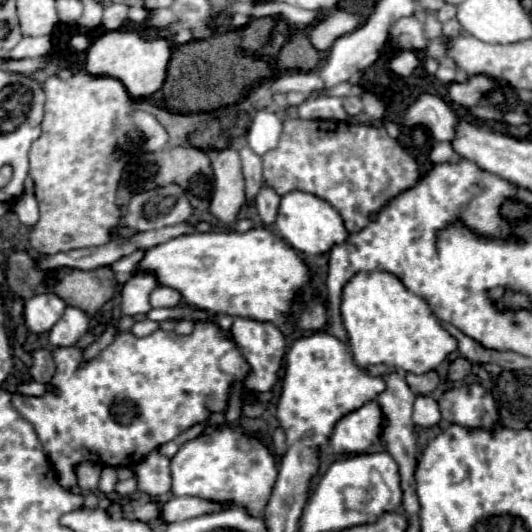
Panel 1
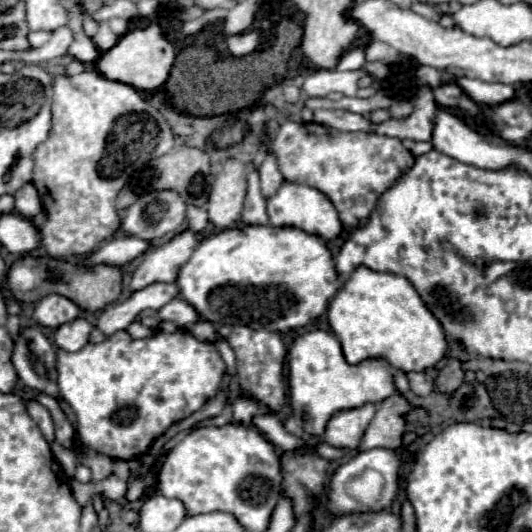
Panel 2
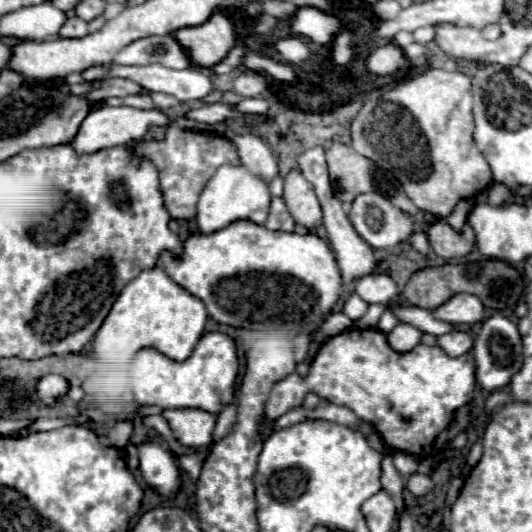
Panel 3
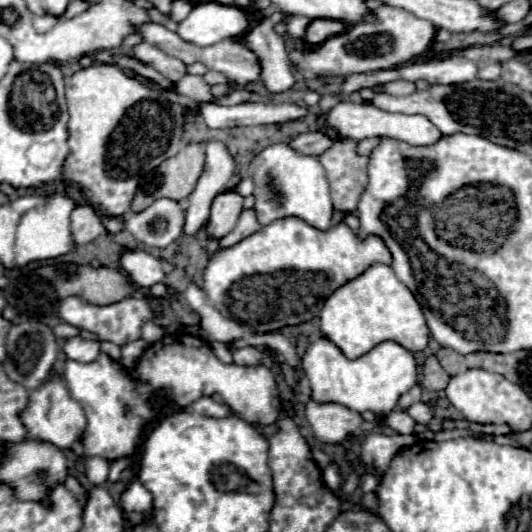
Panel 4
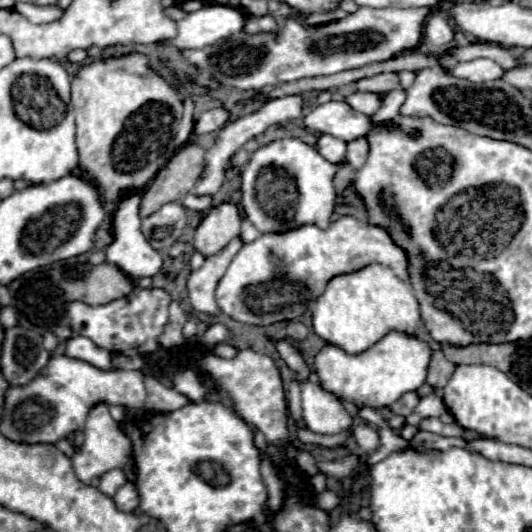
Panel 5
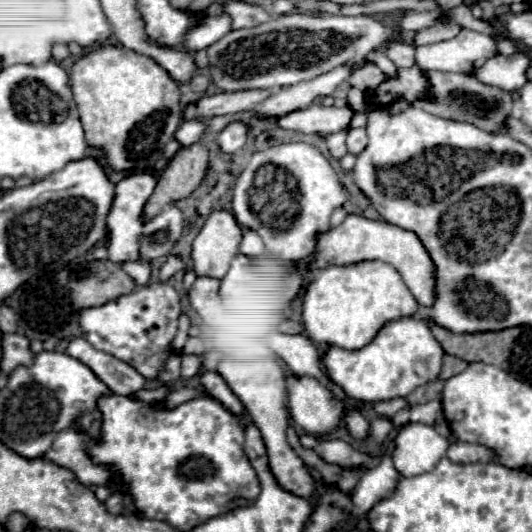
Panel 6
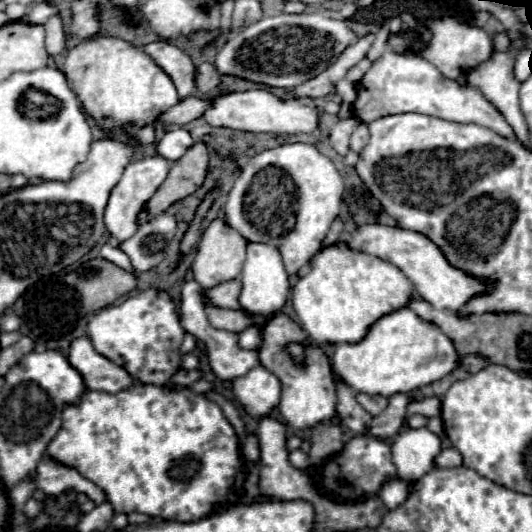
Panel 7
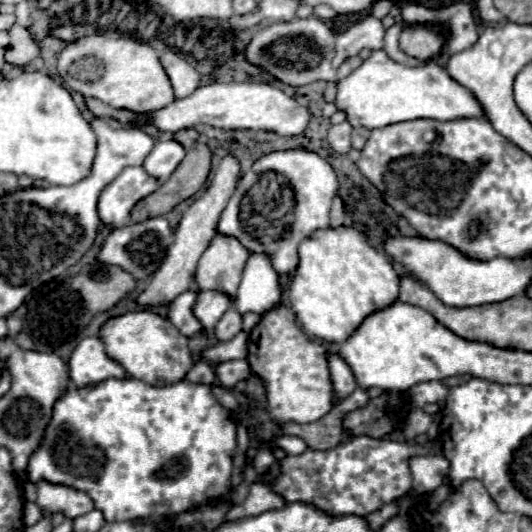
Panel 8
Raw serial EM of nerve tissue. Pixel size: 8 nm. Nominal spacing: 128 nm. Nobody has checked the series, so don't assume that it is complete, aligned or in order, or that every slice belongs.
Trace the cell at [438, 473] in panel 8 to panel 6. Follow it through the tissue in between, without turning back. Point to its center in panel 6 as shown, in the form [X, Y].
[460, 452]

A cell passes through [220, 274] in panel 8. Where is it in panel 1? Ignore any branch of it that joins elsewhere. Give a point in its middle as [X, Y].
[229, 189]

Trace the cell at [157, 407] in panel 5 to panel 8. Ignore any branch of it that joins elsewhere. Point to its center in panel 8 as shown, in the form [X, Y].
[89, 365]

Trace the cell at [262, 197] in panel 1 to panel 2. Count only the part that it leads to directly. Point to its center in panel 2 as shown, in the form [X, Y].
[270, 177]

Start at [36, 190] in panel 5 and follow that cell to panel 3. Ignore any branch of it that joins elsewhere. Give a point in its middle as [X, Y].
[509, 233]

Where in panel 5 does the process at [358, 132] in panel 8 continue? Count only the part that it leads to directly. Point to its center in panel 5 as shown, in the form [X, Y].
[358, 151]

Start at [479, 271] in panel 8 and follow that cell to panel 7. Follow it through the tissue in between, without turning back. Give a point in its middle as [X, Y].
[444, 286]

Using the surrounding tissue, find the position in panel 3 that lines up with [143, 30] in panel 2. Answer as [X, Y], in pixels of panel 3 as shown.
[388, 30]

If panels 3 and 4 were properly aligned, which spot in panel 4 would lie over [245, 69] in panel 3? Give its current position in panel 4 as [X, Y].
[286, 69]

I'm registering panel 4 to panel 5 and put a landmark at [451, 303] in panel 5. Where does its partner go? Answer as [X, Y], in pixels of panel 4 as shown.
[451, 303]

